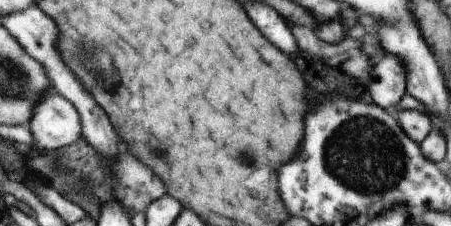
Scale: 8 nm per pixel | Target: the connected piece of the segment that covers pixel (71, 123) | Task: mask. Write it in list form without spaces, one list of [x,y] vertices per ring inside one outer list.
[[[53,89],[45,91],[42,101],[36,108],[35,118],[29,125],[35,133],[41,151],[63,150],[85,137],[84,122],[79,109],[67,97]]]

